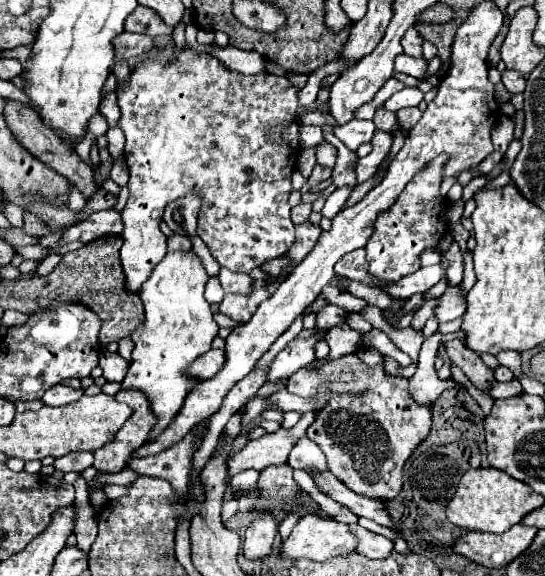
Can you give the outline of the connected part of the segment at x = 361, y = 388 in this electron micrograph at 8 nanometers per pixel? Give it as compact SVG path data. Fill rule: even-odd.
M356 352L344 354L340 358L330 360L328 364L320 368L306 366L304 370L292 374L286 384L286 390L290 394L302 396L302 398L314 398L320 392L332 394L324 408L314 410L316 418L310 424L306 436L314 440L320 446L320 450L326 454L328 468L338 480L342 480L348 488L356 490L356 494L364 494L374 500L388 500L400 492L404 462L412 454L412 450L428 436L430 424L432 424L430 406L418 404L412 398L408 378L392 376L384 370L384 358L386 356L382 356L382 362L378 362L376 366L368 366L362 362L362 358Z

